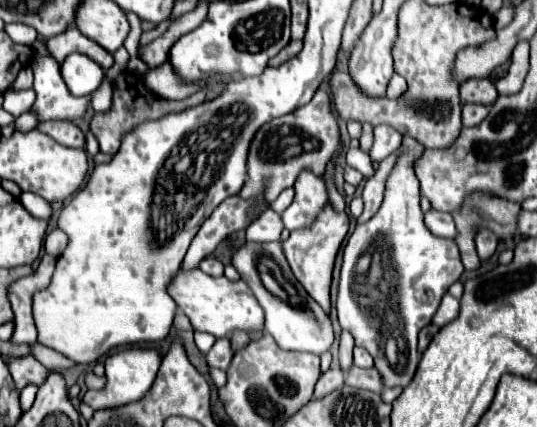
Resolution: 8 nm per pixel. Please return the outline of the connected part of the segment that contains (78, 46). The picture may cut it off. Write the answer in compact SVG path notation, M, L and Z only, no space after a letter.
M68 29L68 33L62 33L60 37L52 37L52 41L46 41L46 45L48 45L48 49L50 49L50 53L52 53L52 57L56 59L56 61L64 61L66 59L66 55L70 55L70 53L84 53L84 55L88 55L90 59L94 59L102 69L108 69L108 67L112 67L112 55L108 53L108 51L104 51L98 43L94 43L92 39L88 39L88 37L84 37L78 29Z

